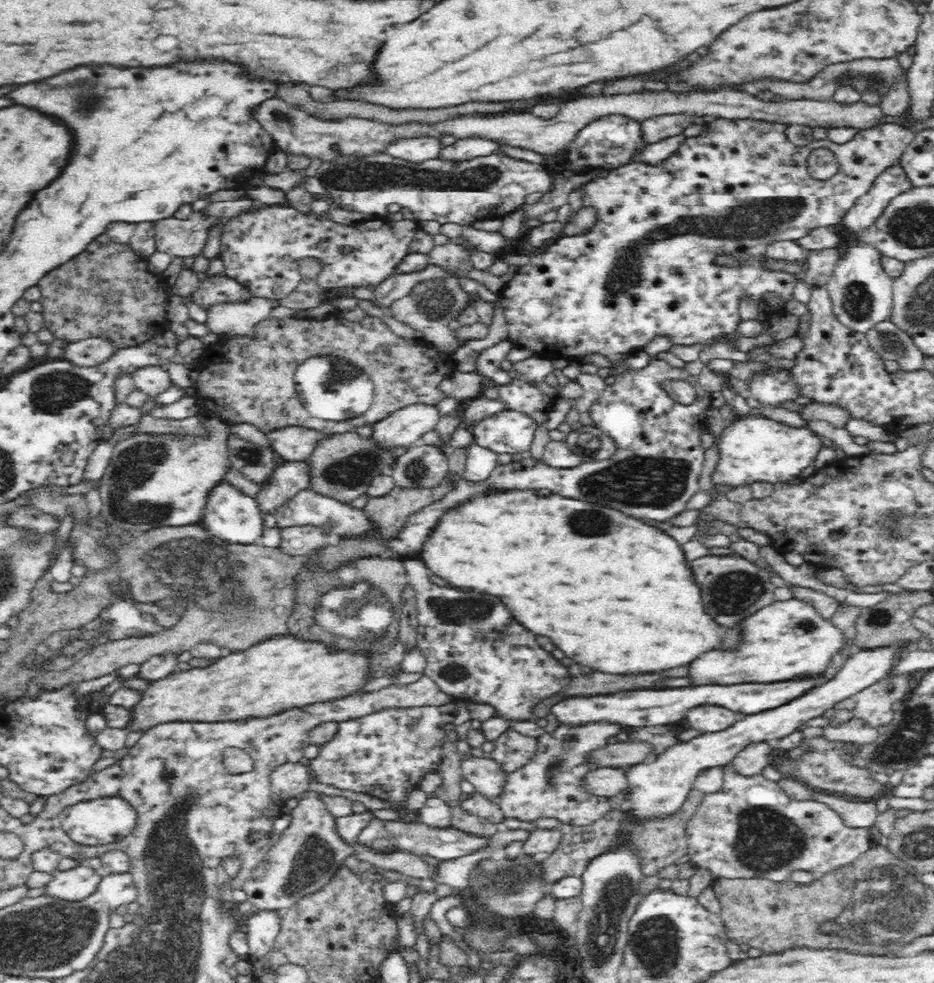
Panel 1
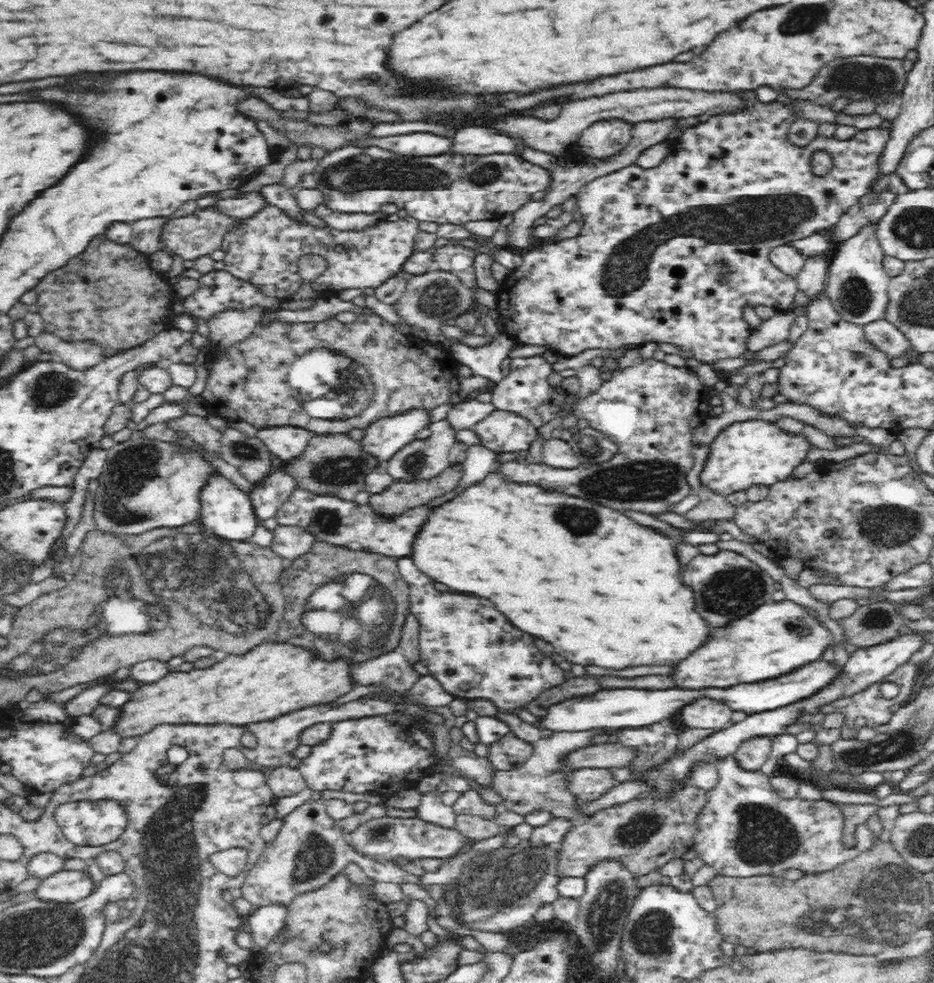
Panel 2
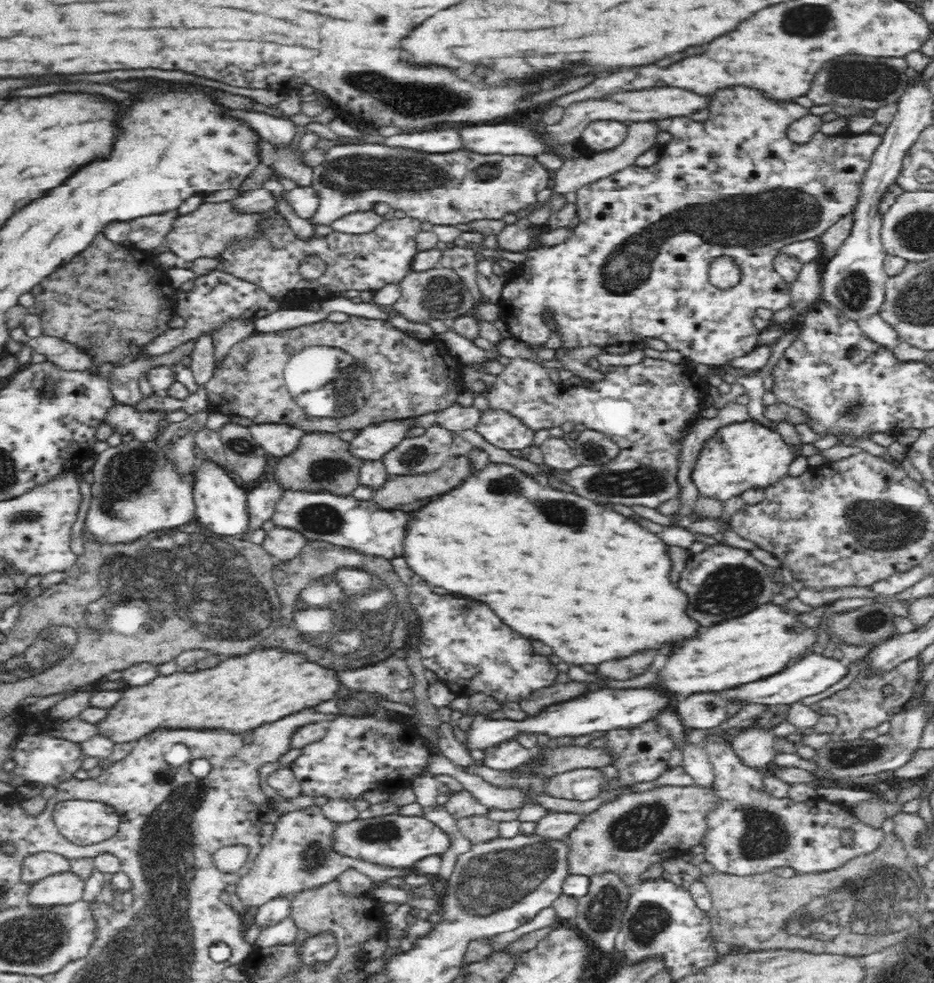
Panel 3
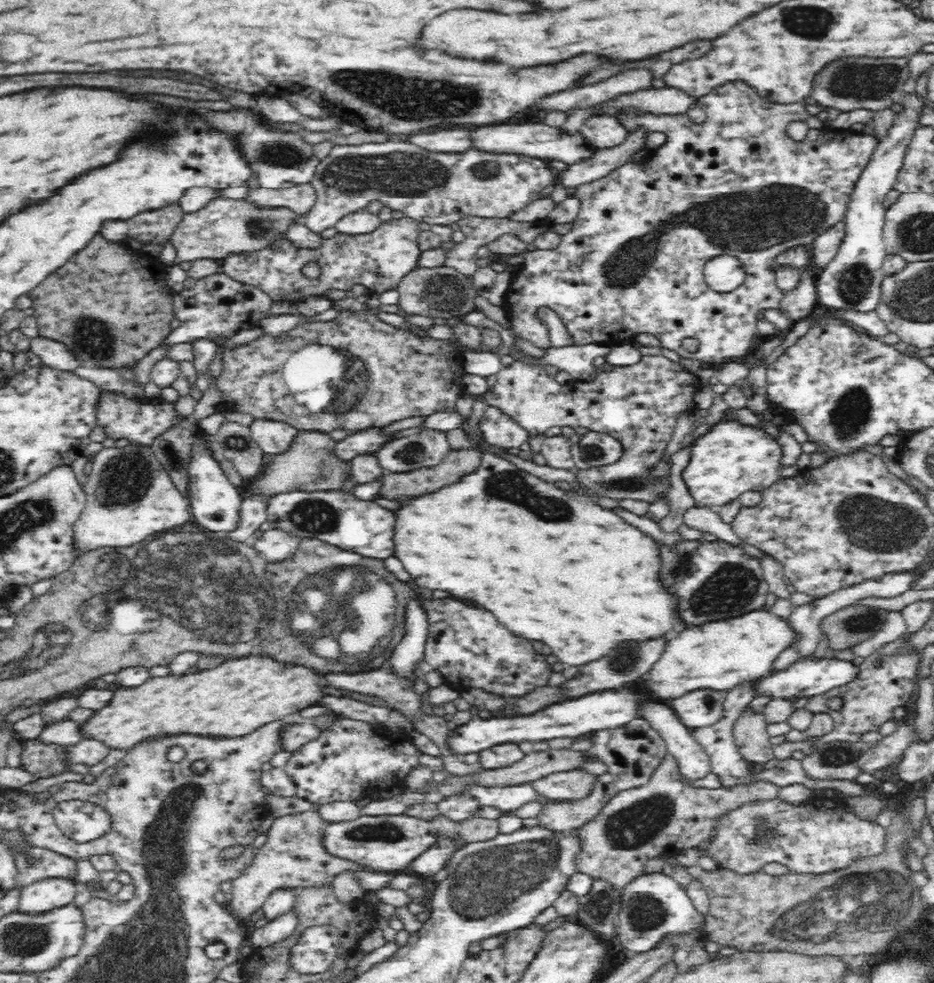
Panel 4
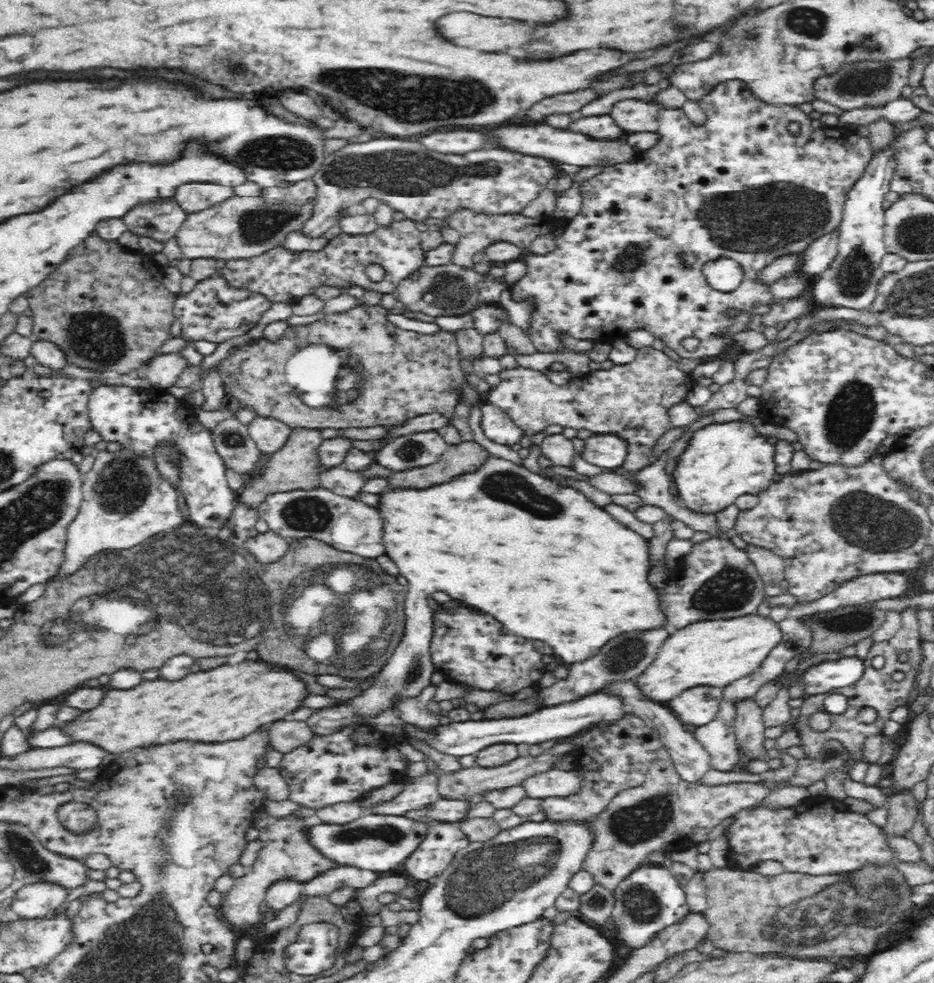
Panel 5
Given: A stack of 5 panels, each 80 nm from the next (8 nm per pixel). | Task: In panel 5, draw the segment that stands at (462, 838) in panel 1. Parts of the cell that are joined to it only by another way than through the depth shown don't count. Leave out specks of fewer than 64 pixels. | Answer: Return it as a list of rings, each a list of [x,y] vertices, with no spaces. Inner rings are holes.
[[[364,813],[360,818],[344,825],[319,822],[309,829],[309,834],[311,842],[323,855],[338,861],[342,866],[355,866],[372,872],[388,872],[404,866],[410,854],[416,852],[418,846],[427,840],[430,828],[431,824],[405,816]]]

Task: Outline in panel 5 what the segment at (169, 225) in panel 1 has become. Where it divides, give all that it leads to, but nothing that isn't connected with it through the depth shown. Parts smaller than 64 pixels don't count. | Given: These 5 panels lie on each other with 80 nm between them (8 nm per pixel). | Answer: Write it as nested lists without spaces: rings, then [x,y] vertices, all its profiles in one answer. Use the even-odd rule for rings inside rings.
[[[238,196],[225,198],[196,213],[188,213],[175,232],[181,258],[215,259],[222,263],[230,259],[253,257],[268,252],[283,243],[287,232],[303,228],[310,218],[313,200],[303,204],[266,204],[261,197]]]

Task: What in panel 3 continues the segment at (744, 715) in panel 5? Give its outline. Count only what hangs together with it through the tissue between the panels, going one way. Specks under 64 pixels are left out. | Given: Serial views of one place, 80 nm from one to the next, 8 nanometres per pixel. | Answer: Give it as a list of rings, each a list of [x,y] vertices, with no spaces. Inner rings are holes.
[[[750,725],[740,729],[740,734],[732,742],[732,749],[745,766],[756,769],[775,760],[774,739],[770,730]]]

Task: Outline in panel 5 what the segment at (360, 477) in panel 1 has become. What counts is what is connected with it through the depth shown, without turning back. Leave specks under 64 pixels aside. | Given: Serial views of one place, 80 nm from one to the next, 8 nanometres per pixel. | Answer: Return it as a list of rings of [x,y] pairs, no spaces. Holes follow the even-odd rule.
[[[294,429],[284,448],[270,456],[270,461],[266,463],[266,470],[262,474],[254,476],[251,482],[238,494],[239,502],[256,507],[276,492],[320,489],[322,486],[320,476],[322,476],[322,472],[329,469],[320,461],[318,448],[324,444],[325,440],[320,434],[321,432],[315,429]]]

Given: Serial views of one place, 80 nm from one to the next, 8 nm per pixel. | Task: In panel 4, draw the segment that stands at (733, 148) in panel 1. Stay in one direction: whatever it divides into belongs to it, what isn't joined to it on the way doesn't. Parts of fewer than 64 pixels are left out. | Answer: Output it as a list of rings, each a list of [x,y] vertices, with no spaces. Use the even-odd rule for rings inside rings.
[[[730,82],[726,86],[714,88],[709,95],[699,97],[699,106],[703,107],[707,119],[701,124],[696,124],[690,120],[686,114],[664,114],[664,116],[620,116],[618,120],[626,128],[634,126],[646,126],[650,132],[664,132],[668,140],[657,148],[653,149],[644,164],[634,162],[624,164],[616,170],[612,170],[608,176],[594,180],[588,184],[582,184],[576,188],[574,196],[580,201],[578,216],[573,220],[570,230],[562,236],[560,244],[555,249],[534,249],[522,253],[523,263],[518,270],[513,272],[511,284],[507,289],[504,298],[504,310],[508,321],[510,321],[510,333],[517,338],[526,340],[532,345],[548,350],[550,348],[550,339],[547,326],[537,318],[537,311],[542,307],[548,307],[556,312],[570,338],[576,345],[597,344],[613,345],[626,342],[632,342],[638,335],[647,334],[659,338],[663,348],[676,352],[681,358],[697,359],[701,363],[724,364],[731,360],[743,358],[751,355],[758,344],[763,340],[757,329],[756,315],[761,310],[780,309],[785,292],[777,284],[776,273],[773,271],[774,260],[784,249],[801,244],[810,245],[813,240],[820,236],[829,226],[837,222],[844,221],[849,204],[852,202],[852,196],[857,180],[860,178],[863,170],[868,166],[871,156],[877,147],[877,137],[874,135],[848,136],[848,138],[828,138],[826,132],[828,128],[809,129],[806,138],[800,141],[794,141],[786,133],[786,126],[794,124],[794,120],[804,120],[807,118],[805,102],[780,104],[770,101],[770,99],[761,97],[754,87],[746,86],[745,82]],[[718,255],[735,256],[744,267],[746,277],[741,286],[732,292],[715,292],[708,287],[705,281],[704,268],[708,260],[712,260]],[[684,338],[694,338],[698,342],[697,352],[687,352],[682,346]]]

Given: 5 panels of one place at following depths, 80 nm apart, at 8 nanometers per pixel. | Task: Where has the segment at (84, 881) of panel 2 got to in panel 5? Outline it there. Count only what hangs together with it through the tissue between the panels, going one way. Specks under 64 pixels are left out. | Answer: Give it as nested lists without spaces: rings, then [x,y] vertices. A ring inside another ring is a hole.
[[[54,882],[24,885],[11,900],[11,909],[19,917],[40,918],[49,916],[68,900],[68,887]]]

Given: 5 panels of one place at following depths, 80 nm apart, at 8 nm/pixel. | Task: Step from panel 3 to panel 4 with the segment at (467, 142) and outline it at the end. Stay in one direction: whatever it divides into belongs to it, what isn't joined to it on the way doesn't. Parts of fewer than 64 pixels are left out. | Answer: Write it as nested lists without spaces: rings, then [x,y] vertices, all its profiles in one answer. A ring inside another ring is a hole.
[[[496,124],[496,126],[480,126],[470,132],[472,148],[482,152],[496,152],[496,154],[522,154],[530,158],[556,158],[566,164],[577,163],[587,159],[591,154],[590,148],[582,148],[582,138],[564,136],[556,128],[542,126],[542,124]]]

